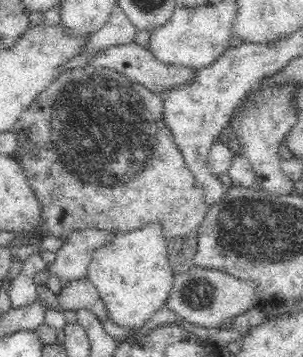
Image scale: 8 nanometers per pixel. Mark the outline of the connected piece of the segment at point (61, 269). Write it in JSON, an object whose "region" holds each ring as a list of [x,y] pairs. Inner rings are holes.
{"region":[[[96,227],[79,229],[55,252],[55,261],[46,265],[46,269],[63,283],[85,278],[94,251],[109,243],[114,236],[115,233],[106,229]]]}

